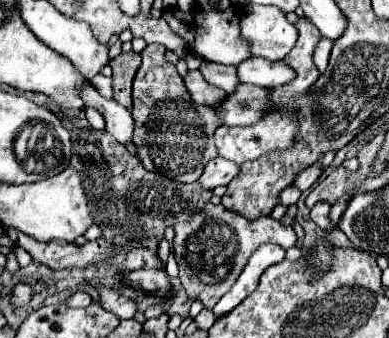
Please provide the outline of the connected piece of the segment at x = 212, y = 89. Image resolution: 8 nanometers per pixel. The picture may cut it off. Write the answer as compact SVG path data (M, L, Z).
M187 71L183 81L185 81L185 87L191 93L193 101L197 101L201 105L211 107L211 105L217 105L217 101L223 101L227 97L227 93L223 89L207 83L199 71Z

